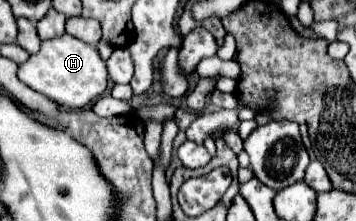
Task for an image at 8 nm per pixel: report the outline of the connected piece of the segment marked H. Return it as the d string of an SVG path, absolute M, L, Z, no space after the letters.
M64 33L62 37L42 41L42 47L24 65L18 67L18 79L38 93L54 99L62 107L82 109L98 99L106 91L108 71L100 59L96 47L82 43L80 39Z

